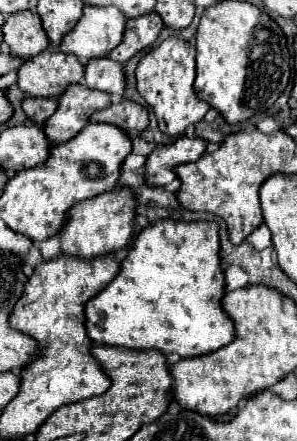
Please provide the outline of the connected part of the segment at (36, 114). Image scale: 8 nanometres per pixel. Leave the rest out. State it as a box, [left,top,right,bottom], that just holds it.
[22,97,58,125]

